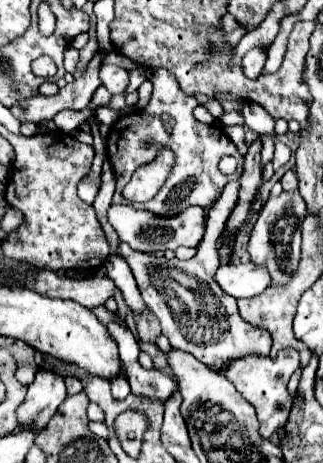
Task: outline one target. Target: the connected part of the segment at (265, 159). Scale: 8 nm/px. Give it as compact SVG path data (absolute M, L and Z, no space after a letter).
M264 134L262 136L262 166L272 160L272 154L274 154L274 138Z

